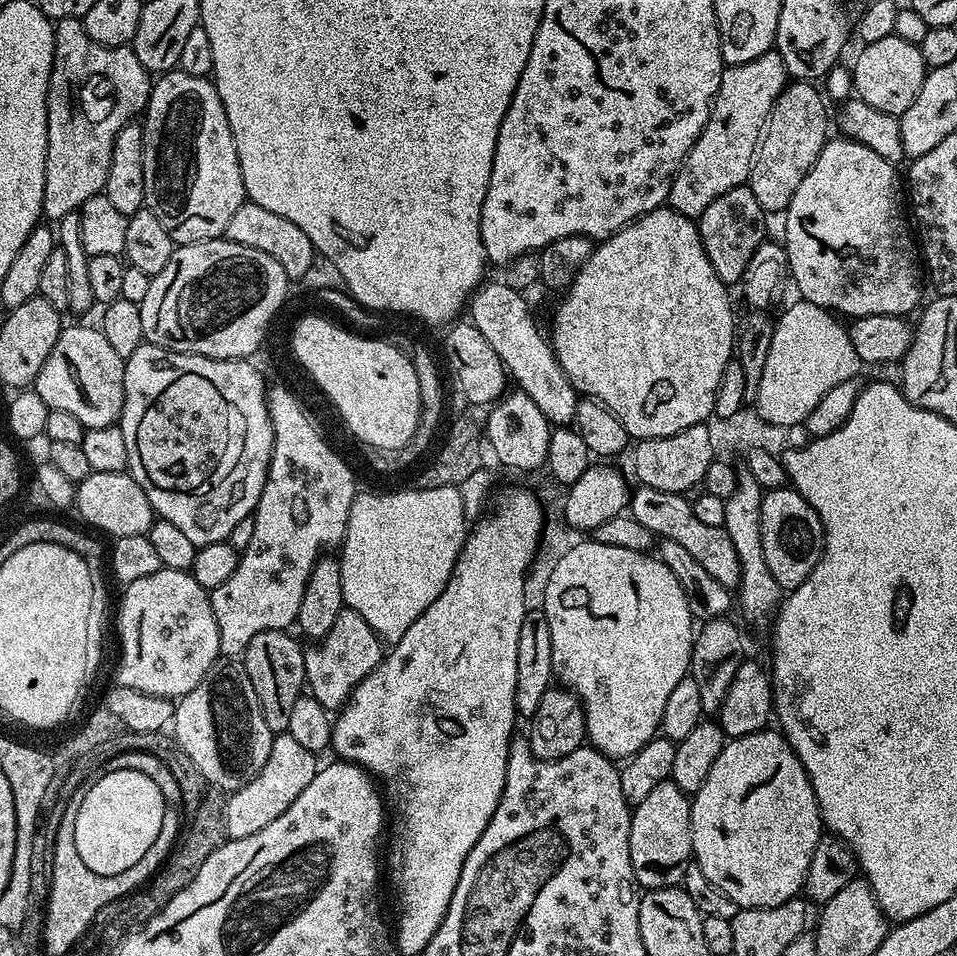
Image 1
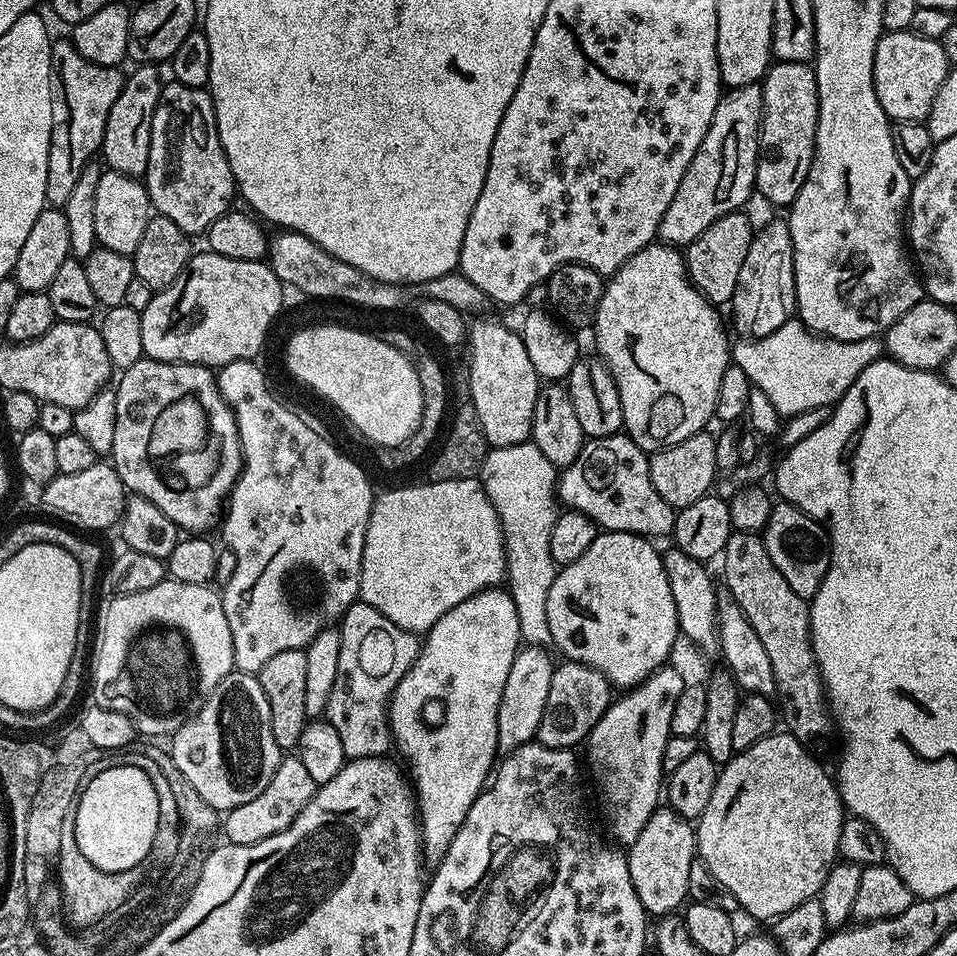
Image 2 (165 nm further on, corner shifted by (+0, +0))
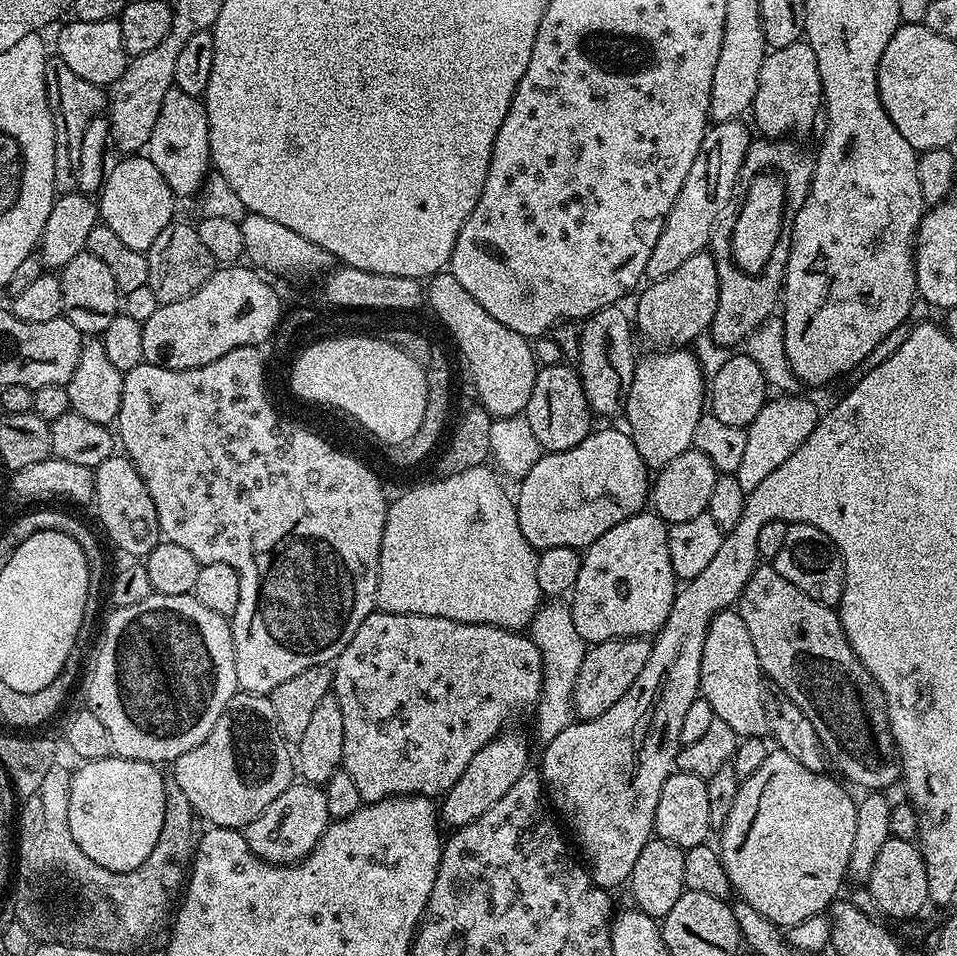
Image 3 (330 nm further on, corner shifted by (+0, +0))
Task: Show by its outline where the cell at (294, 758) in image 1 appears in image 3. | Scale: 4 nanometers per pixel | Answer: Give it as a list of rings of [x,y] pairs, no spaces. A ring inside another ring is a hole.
[[[294,782],[254,822],[243,829],[246,842],[250,850],[260,860],[268,864],[283,864],[291,866],[300,863],[314,850],[314,846],[322,838],[330,823],[328,807],[326,806],[326,794],[323,787]]]

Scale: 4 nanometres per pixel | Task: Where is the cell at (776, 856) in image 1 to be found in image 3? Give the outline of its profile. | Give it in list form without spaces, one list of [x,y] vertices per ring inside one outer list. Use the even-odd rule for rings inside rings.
[[[769,751],[766,762],[754,774],[741,779],[734,806],[724,827],[719,829],[718,851],[733,893],[781,929],[790,929],[798,922],[806,922],[806,918],[827,913],[833,900],[841,895],[840,887],[846,884],[850,850],[854,850],[857,801],[836,780],[824,772],[806,770],[790,754]]]

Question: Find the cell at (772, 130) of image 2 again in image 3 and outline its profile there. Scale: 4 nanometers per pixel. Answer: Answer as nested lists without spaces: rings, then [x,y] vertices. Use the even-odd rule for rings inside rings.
[[[800,39],[790,46],[771,49],[762,62],[762,70],[758,70],[758,90],[754,94],[754,102],[750,116],[756,119],[763,135],[768,138],[788,138],[791,132],[808,132],[812,123],[822,112],[822,82],[818,74],[818,58],[814,58],[814,50],[807,39]]]

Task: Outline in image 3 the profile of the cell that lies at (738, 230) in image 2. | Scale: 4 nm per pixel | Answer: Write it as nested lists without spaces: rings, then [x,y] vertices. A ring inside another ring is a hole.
[[[705,250],[686,258],[674,274],[658,278],[636,300],[634,328],[656,350],[671,350],[691,345],[696,337],[703,336],[712,327],[714,310],[718,310],[718,266],[711,251]]]

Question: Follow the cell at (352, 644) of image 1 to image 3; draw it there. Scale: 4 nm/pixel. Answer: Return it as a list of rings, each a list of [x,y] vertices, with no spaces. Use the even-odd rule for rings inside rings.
[[[374,610],[354,630],[354,638],[342,650],[342,654],[334,662],[334,675],[332,686],[338,706],[342,706],[342,758],[344,763],[342,771],[350,774],[354,786],[358,786],[361,801],[384,800],[387,796],[427,796],[439,797],[449,792],[462,778],[462,770],[470,766],[470,758],[482,750],[482,746],[489,744],[495,736],[509,727],[508,724],[515,716],[524,711],[535,709],[540,699],[542,678],[544,677],[544,663],[538,646],[533,642],[531,635],[520,630],[499,628],[489,624],[467,624],[454,622],[450,618],[434,618],[433,616],[407,616],[397,612],[381,612]]]

